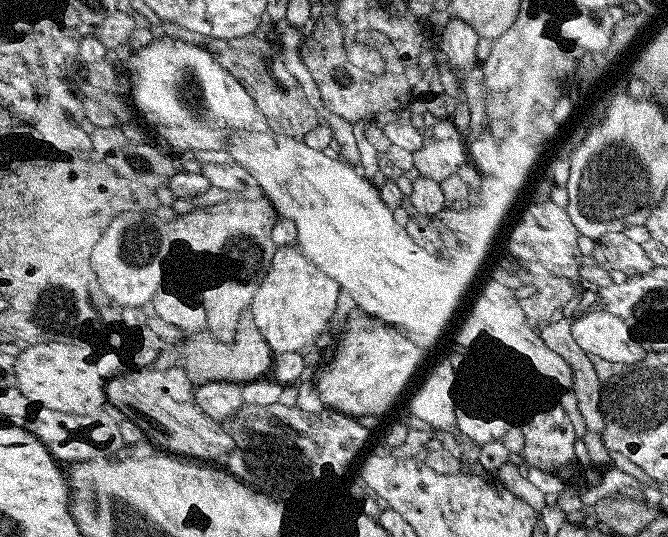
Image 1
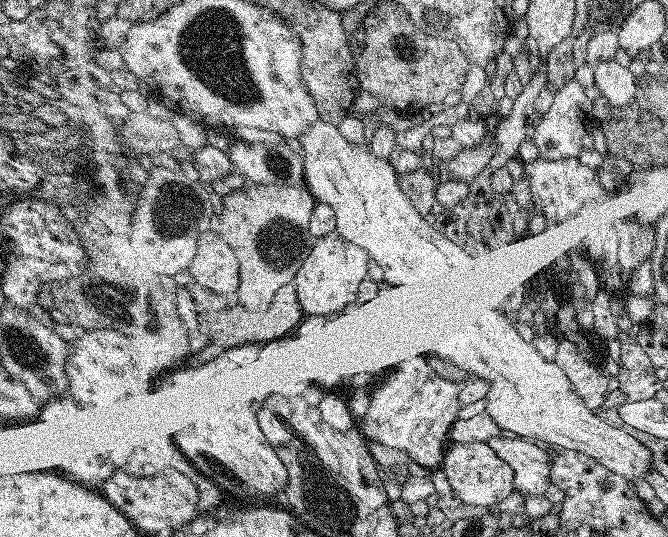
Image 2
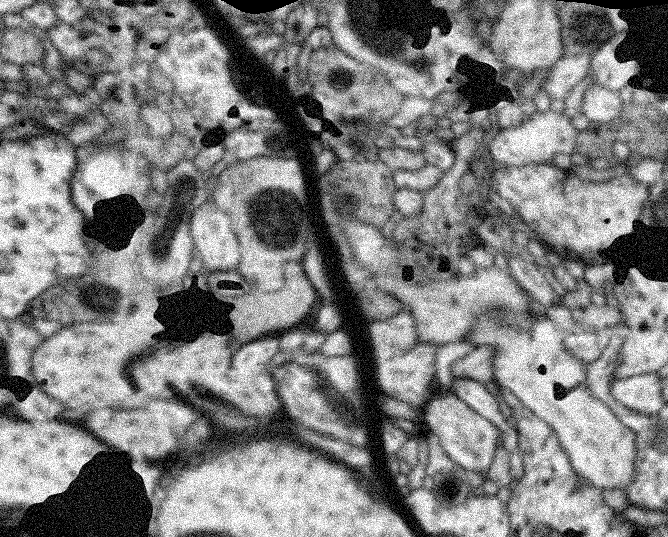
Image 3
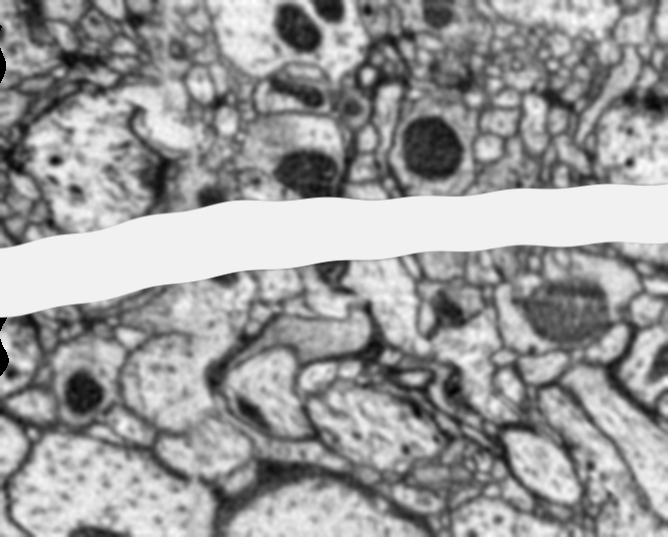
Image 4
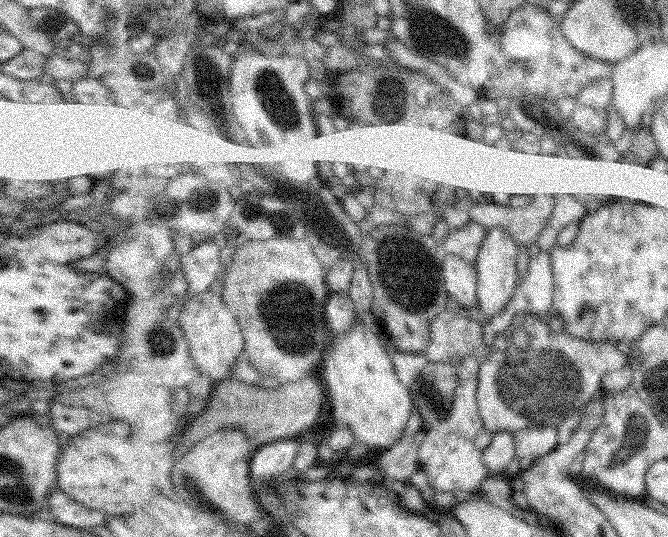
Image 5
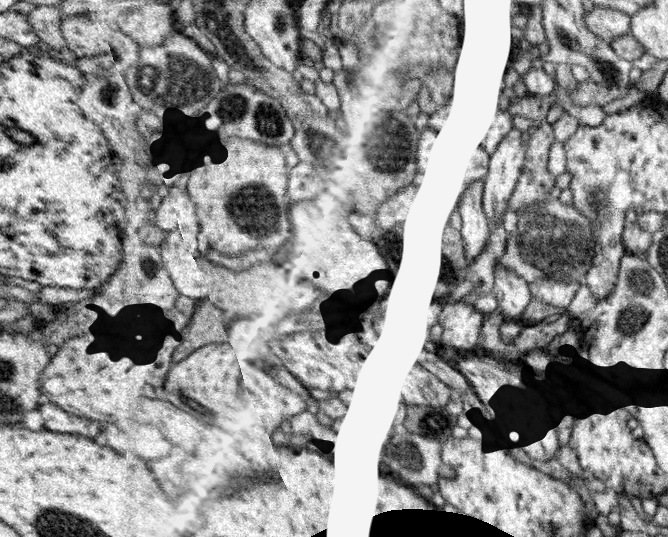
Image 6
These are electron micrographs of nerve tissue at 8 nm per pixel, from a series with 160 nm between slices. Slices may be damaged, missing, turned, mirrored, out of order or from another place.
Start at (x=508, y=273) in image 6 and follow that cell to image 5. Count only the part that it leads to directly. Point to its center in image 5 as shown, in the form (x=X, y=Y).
(x=503, y=451)

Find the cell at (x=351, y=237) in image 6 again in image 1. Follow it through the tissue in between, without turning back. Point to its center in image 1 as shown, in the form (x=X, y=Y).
(x=294, y=303)

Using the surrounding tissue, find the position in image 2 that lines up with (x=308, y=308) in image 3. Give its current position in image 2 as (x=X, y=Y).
(x=288, y=328)

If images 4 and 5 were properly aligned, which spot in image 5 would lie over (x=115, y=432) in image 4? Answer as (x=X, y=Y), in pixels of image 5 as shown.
(x=58, y=506)

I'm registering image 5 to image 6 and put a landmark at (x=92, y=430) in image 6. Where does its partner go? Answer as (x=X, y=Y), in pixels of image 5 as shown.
(x=107, y=529)

